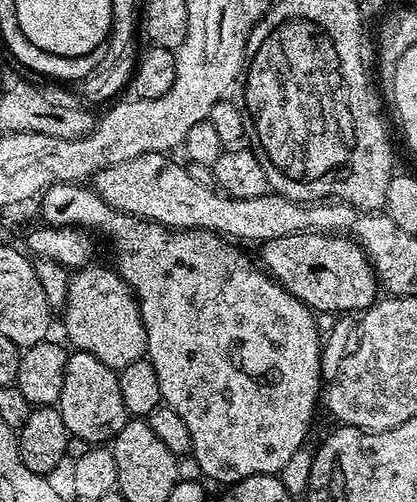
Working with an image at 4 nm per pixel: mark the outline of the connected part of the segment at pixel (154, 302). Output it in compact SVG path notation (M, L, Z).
M80 183L50 185L39 196L39 203L40 215L44 218L41 220L45 224L54 227L87 229L89 232L101 231L106 238L112 239L112 251L116 254L114 270L124 278L125 285L132 290L132 294L136 296L136 303L140 306L140 316L142 325L146 329L146 341L148 342L146 358L154 365L154 373L158 373L161 400L167 407L174 409L174 413L178 413L178 417L182 417L186 429L190 429L190 441L192 442L190 455L191 458L196 458L201 473L205 475L203 478L205 480L213 479L216 483L224 483L223 485L231 485L255 475L279 476L286 461L290 461L290 457L294 457L294 453L301 451L307 444L304 442L308 439L308 430L311 429L312 418L316 415L316 402L319 399L321 402L322 399L322 376L320 374L322 338L320 339L320 331L316 328L317 316L312 308L302 301L298 301L298 297L294 297L281 283L277 283L264 270L263 266L257 265L255 262L252 264L248 260L247 253L240 248L243 246L229 241L225 236L219 235L215 231L203 231L202 229L173 231L150 219L124 215L121 211L115 211L113 207L107 207L97 197L95 191Z

